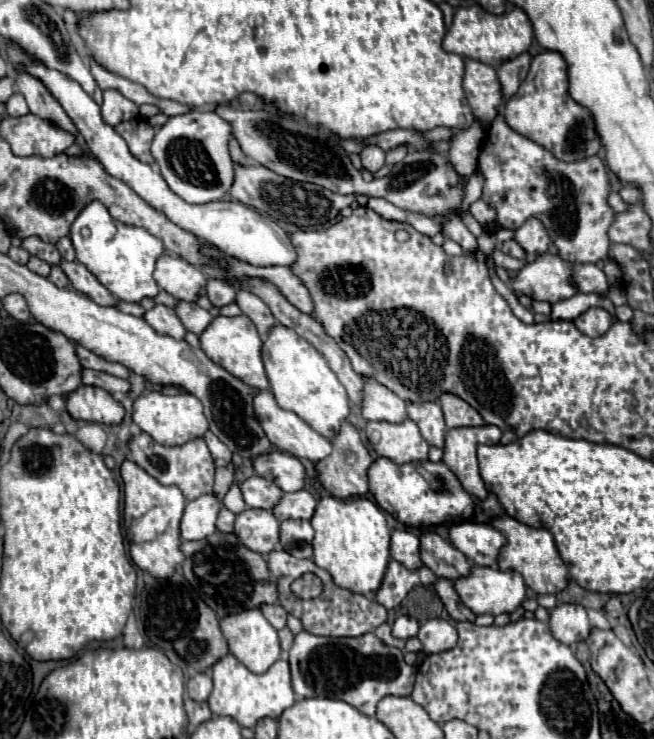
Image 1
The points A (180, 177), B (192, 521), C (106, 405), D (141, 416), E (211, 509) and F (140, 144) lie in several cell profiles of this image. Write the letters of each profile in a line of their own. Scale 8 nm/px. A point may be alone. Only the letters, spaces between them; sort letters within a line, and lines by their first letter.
A
B E
C
D
F

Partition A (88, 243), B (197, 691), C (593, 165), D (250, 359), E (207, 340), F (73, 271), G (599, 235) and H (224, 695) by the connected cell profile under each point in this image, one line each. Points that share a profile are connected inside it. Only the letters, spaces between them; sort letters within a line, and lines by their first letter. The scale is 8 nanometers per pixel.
A
B
C G
D E
F
H

